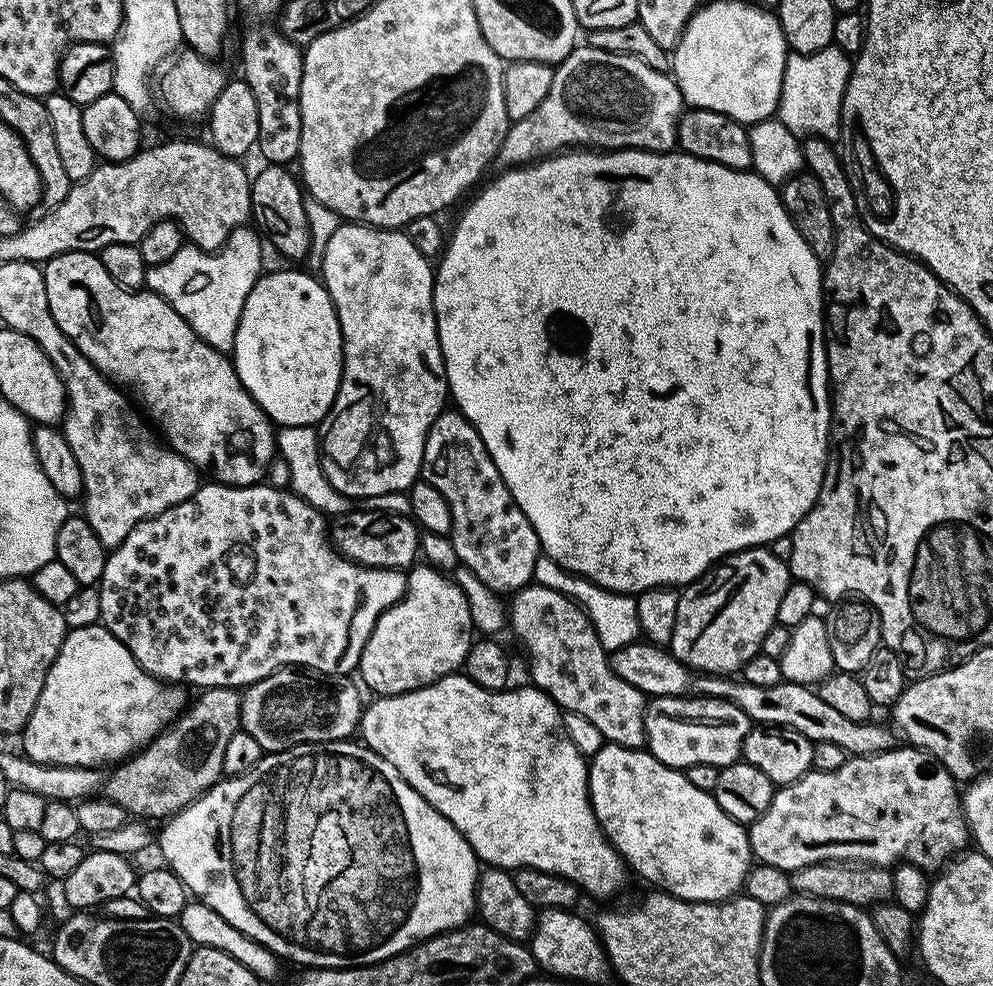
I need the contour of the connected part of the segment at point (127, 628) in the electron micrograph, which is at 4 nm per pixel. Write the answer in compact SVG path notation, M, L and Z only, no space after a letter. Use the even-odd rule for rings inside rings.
M215 482L201 483L196 493L190 498L186 498L186 502L178 502L178 506L174 506L170 510L166 510L162 514L158 514L149 520L138 522L138 526L134 526L134 530L130 530L130 534L126 534L126 538L119 546L108 552L108 561L102 570L102 578L100 579L98 589L100 593L100 618L99 623L110 630L110 634L114 634L114 638L118 638L118 642L122 642L122 646L126 646L126 650L130 650L130 654L139 662L144 672L155 676L157 680L163 680L173 686L189 686L193 684L196 690L206 688L239 688L241 690L248 685L258 682L262 678L266 678L270 674L274 674L280 668L306 668L313 672L321 672L327 676L343 676L355 673L360 667L360 659L362 658L362 650L366 646L366 642L370 638L370 634L374 630L374 626L378 622L378 618L390 606L394 606L404 596L404 591L408 585L408 577L399 568L372 568L364 564L356 563L341 555L332 546L329 541L329 529L326 527L326 517L324 513L318 511L314 506L306 503L301 496L296 495L291 490L283 492L280 488L271 488L268 482L251 484L250 486L234 486L233 484L218 484Z

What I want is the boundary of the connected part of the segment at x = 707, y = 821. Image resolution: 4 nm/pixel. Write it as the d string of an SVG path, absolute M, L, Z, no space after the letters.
M605 743L587 761L586 791L604 837L616 849L621 861L652 886L659 886L679 900L698 902L727 900L745 887L748 870L754 864L747 827L726 815L715 795L698 790L681 769L658 762L647 750Z

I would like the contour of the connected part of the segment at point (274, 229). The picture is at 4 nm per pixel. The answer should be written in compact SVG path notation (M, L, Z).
M268 164L264 166L264 169L257 176L255 173L252 180L252 216L254 220L257 220L255 223L258 225L263 239L269 245L272 243L288 259L288 262L296 262L292 260L300 260L304 255L307 257L311 253L312 235L310 234L310 226L306 218L306 206L304 205L306 199L305 189L302 187L301 181L293 173L292 177L288 171L287 167L278 164Z

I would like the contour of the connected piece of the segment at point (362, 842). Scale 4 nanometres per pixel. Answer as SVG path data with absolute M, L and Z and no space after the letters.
M352 738L331 740L328 744L295 744L285 752L261 755L251 770L241 772L238 776L222 778L192 803L167 817L163 825L165 828L158 832L163 863L174 874L178 874L184 887L195 899L218 910L218 914L222 914L222 918L226 918L234 930L258 941L285 961L293 960L304 968L351 968L353 964L376 964L379 960L396 956L421 940L461 927L467 921L464 919L473 915L478 868L475 868L475 863L460 864L456 873L448 876L448 852L467 853L468 839L407 782L396 778L393 784L387 784L384 780L376 780L376 772L391 773L390 762Z

